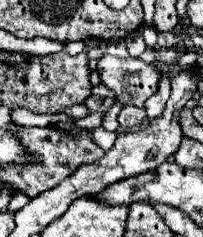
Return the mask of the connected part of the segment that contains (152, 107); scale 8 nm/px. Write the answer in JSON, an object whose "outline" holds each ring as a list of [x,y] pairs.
{"outline":[[[160,66],[160,72],[162,72],[160,90],[144,106],[148,118],[159,117],[164,112],[164,104],[166,104],[168,96],[170,96],[170,74],[168,74],[168,68],[166,66]]]}

